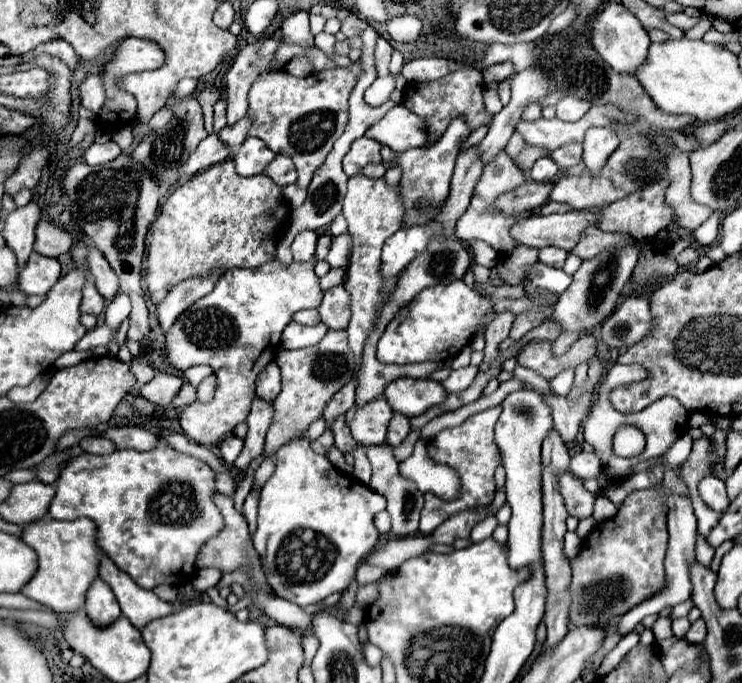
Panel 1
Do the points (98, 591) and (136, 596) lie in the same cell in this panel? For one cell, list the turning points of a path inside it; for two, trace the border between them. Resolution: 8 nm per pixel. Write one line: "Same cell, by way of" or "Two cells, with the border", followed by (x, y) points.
Two cells, with the border (98, 577), (107, 582), (111, 590), (113, 590), (122, 615)

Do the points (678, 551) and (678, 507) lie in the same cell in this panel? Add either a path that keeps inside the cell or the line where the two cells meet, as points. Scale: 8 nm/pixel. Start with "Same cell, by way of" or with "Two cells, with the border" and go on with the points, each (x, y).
Same cell, by way of (684, 529)

